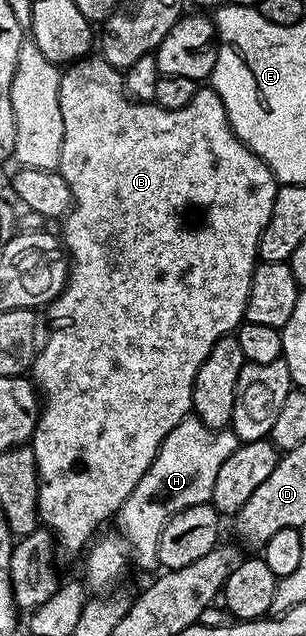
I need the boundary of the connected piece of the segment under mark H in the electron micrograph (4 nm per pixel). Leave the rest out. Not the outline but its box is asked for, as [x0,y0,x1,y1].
[117,417,239,571]

